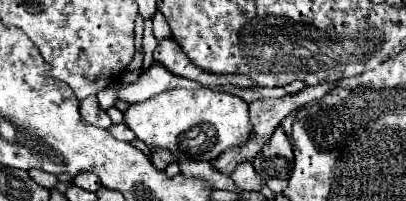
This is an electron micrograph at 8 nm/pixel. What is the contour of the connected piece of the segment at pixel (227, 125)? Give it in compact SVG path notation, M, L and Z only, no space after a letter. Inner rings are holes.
M211 88L167 90L145 102L131 104L123 116L125 126L131 128L135 136L149 148L163 148L175 156L185 156L189 160L211 162L219 158L227 148L243 144L251 134L247 102L233 94Z

